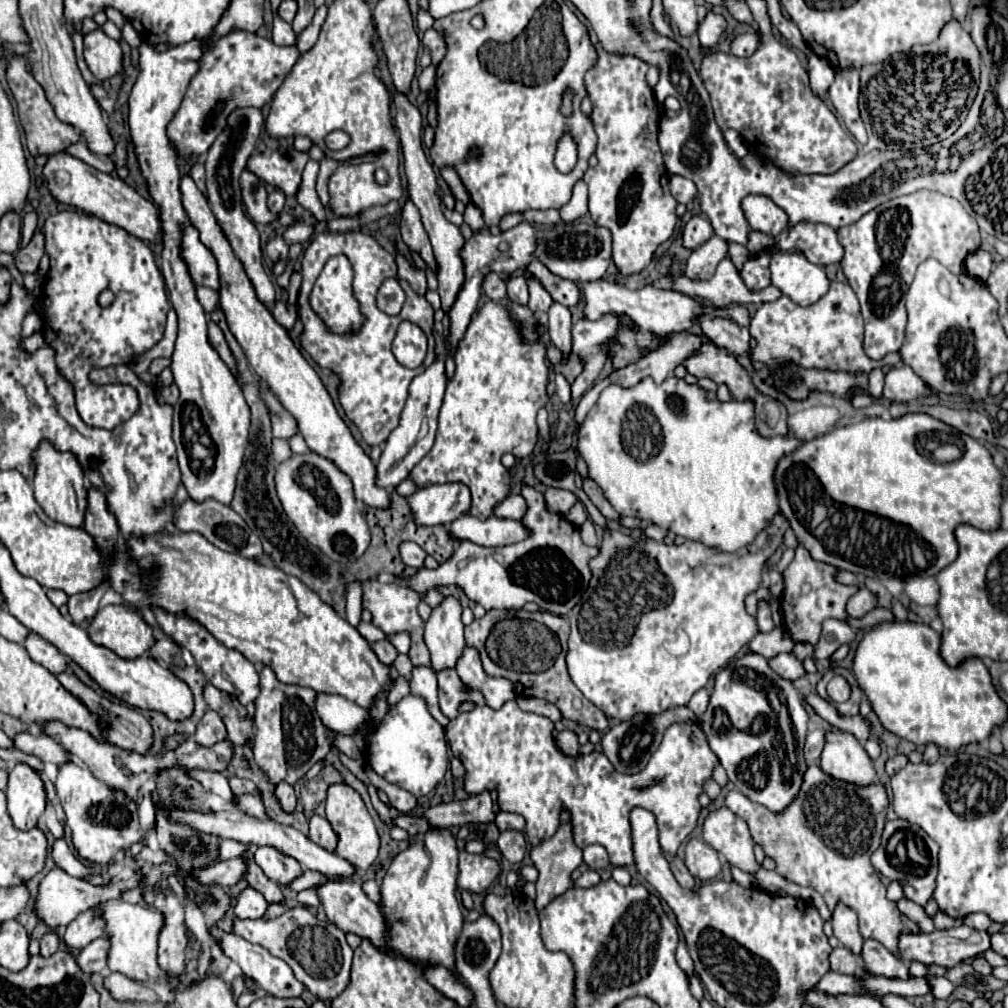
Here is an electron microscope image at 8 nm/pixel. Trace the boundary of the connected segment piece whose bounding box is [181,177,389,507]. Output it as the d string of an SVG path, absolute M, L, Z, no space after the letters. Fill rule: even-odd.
M191 177L181 179L181 197L183 197L183 207L189 215L189 219L199 229L201 241L213 251L213 255L219 263L219 273L221 273L221 289L219 289L221 303L219 305L227 317L227 325L229 325L231 333L235 335L235 339L243 347L253 371L273 389L273 393L277 395L281 405L297 419L299 431L301 431L305 443L309 445L309 449L313 453L333 461L337 465L337 469L343 471L351 479L351 483L355 487L355 499L359 499L371 507L389 505L389 495L385 493L385 489L375 485L375 465L371 463L369 455L357 445L349 427L337 415L335 405L333 405L329 393L325 391L321 379L317 377L313 367L303 359L299 349L293 345L287 331L273 319L273 315L265 309L265 305L261 305L257 301L257 295L253 293L253 285L247 279L241 261L235 257L213 211L209 209L207 199L195 187Z

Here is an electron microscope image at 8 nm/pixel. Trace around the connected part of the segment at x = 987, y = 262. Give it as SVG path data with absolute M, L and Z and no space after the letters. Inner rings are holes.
M977 249L973 253L967 255L965 259L965 267L967 267L967 273L977 279L977 281L987 281L989 273L991 273L991 267L993 267L993 257L989 251L985 249Z

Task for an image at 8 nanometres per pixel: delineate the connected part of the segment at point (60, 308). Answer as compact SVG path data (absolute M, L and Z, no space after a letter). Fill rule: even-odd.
M61 211L57 215L51 215L41 231L45 235L45 251L51 259L51 269L47 273L41 299L47 319L45 341L57 351L57 367L61 369L61 373L65 373L65 377L69 377L69 381L73 381L75 385L77 411L81 419L91 427L113 429L127 421L139 409L137 391L129 385L97 385L91 383L87 375L93 367L129 363L133 357L141 355L163 337L169 303L161 271L147 243L91 215ZM103 289L111 289L115 293L115 301L109 307L101 307L97 303L97 291Z

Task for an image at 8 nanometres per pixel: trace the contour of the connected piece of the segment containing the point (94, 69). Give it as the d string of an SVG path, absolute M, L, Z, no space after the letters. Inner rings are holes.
M95 29L83 37L85 63L97 81L105 81L121 71L121 47L115 39L107 37L103 29Z

